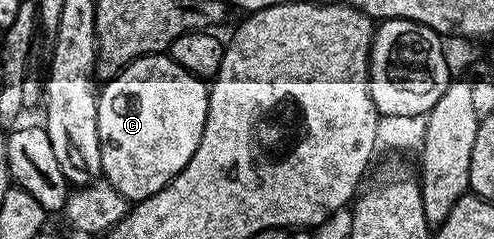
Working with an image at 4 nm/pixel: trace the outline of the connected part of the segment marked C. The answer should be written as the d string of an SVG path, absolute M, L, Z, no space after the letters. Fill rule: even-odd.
M167 54L140 56L118 72L111 80L104 81L97 97L99 142L101 143L101 176L127 201L136 202L151 198L163 190L191 162L191 154L203 138L207 122L210 85L204 79L192 76Z

